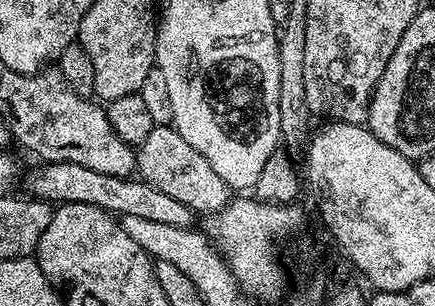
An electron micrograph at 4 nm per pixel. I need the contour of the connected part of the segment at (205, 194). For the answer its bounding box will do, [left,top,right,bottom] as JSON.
[136,126,232,214]

